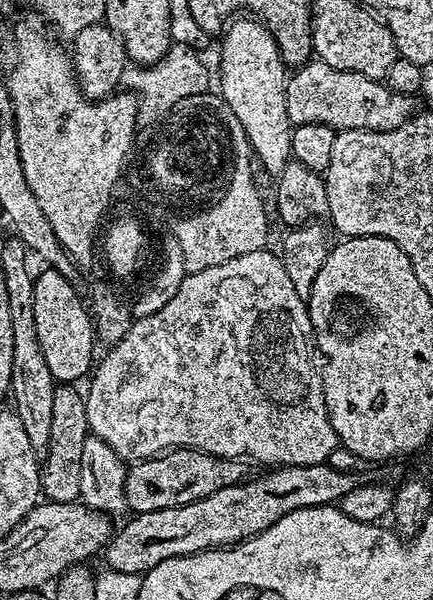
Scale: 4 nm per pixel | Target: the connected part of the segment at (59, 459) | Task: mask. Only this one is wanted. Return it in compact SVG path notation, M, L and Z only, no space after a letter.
M59 383L52 398L52 438L48 446L48 454L41 461L42 469L42 496L47 501L56 504L72 504L78 500L80 494L80 457L84 450L86 437L91 435L86 413L86 398L81 391L77 392L74 384Z

